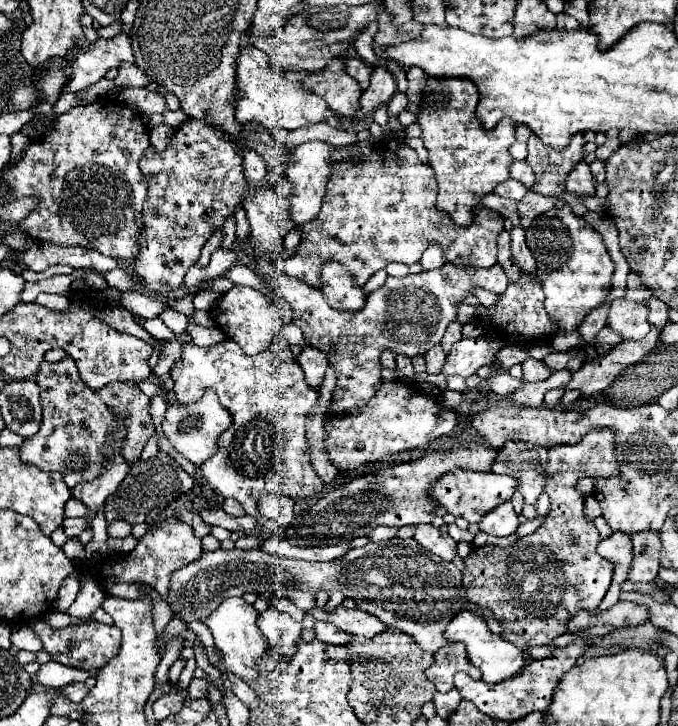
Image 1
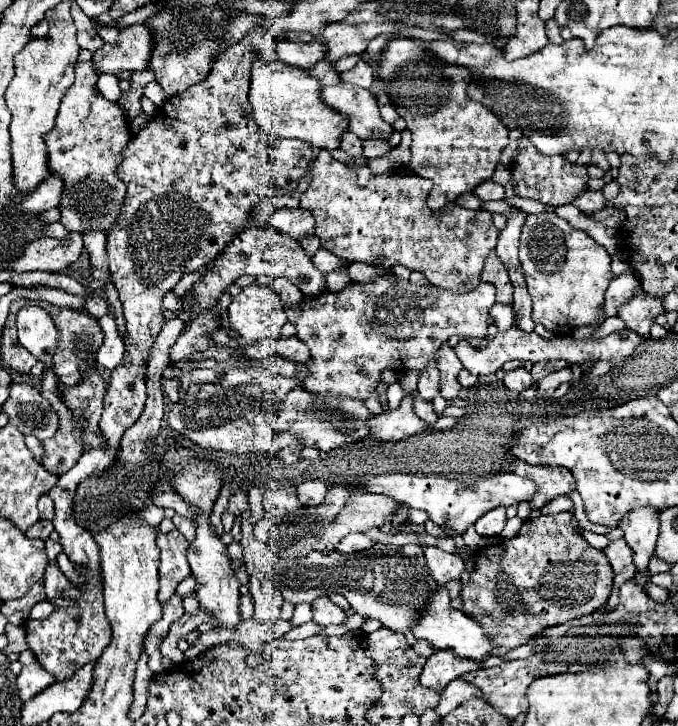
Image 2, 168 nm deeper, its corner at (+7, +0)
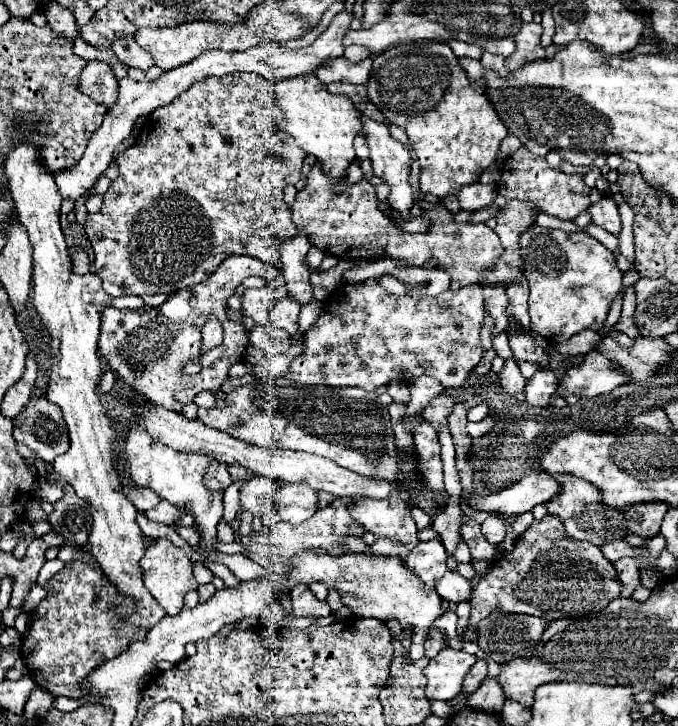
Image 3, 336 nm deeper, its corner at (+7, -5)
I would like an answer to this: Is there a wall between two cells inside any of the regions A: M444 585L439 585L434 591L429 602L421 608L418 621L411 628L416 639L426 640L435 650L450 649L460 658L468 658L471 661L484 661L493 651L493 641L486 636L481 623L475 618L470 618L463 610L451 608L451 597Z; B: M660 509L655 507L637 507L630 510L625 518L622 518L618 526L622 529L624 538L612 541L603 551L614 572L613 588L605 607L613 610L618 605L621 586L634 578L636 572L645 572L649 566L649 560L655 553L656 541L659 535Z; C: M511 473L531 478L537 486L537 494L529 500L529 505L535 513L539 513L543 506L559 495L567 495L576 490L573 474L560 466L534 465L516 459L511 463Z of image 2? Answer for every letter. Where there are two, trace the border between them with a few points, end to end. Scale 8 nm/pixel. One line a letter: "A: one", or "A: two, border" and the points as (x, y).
A: one
B: two, border (622, 539), (632, 552), (632, 561), (637, 571)
C: one

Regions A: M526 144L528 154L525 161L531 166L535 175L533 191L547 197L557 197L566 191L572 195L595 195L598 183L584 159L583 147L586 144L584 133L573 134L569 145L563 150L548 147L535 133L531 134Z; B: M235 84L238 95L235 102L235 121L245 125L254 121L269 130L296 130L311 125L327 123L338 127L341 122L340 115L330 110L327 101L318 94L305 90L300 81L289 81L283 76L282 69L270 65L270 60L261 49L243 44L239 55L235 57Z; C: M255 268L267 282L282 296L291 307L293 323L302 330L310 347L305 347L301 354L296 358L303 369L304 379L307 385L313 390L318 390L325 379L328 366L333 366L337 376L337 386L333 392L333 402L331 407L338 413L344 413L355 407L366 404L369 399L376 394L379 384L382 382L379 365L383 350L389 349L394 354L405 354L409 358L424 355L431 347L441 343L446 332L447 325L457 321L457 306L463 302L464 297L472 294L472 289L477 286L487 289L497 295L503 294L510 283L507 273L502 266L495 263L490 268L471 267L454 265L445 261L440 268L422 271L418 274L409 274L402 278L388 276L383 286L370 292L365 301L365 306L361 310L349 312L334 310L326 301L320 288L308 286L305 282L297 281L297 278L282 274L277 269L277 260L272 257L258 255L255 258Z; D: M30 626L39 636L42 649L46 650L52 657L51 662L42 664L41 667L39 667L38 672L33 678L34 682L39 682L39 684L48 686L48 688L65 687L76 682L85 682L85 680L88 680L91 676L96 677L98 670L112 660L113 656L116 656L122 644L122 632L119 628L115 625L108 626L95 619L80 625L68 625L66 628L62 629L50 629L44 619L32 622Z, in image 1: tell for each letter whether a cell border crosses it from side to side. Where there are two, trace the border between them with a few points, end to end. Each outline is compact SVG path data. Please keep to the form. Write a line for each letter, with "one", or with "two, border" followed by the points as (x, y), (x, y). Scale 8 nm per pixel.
A: two, border (584, 159), (581, 159), (566, 174), (564, 179), (566, 190)
B: one
C: two, border (310, 346), (316, 346), (325, 355), (330, 365)
D: two, border (52, 661), (74, 668), (96, 672)

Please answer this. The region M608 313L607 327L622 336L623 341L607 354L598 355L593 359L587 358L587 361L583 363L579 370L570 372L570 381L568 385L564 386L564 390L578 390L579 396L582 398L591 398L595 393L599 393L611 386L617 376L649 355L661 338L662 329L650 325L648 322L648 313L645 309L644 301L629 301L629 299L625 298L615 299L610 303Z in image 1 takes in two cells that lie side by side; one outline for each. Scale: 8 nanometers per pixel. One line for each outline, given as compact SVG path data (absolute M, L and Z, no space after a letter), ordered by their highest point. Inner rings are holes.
M615 299L610 303L607 327L625 340L642 340L650 332L648 313L644 301Z
M651 325L650 332L642 340L625 340L602 356L588 359L579 370L570 372L570 381L564 390L578 390L582 398L591 398L624 373L627 368L641 362L657 346L662 329Z

